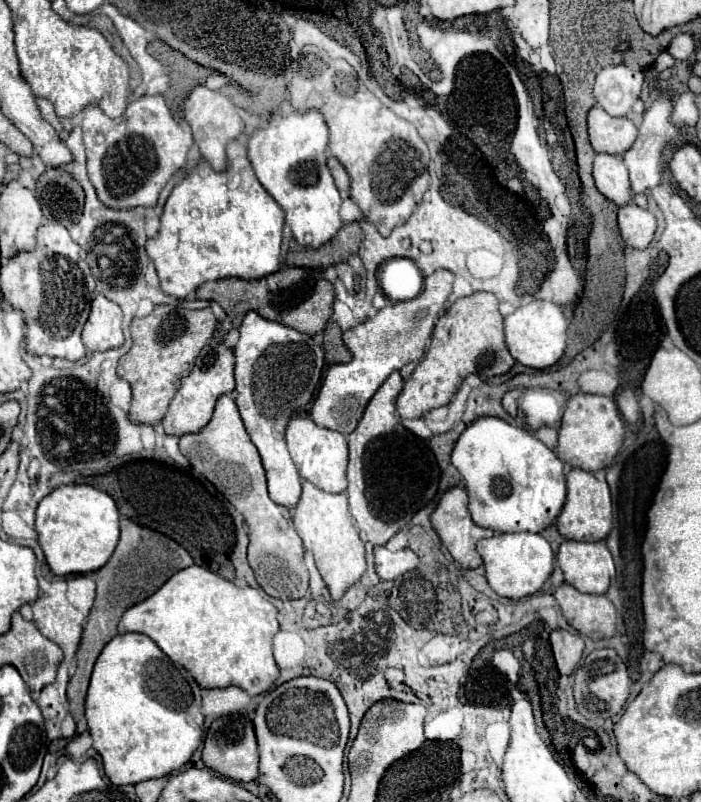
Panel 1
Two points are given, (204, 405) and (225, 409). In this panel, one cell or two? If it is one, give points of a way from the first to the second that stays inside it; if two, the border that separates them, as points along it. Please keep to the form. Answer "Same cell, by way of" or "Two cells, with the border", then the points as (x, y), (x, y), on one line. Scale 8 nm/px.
Two cells, with the border (182, 436), (201, 431), (212, 419), (217, 400), (222, 395), (234, 395)

